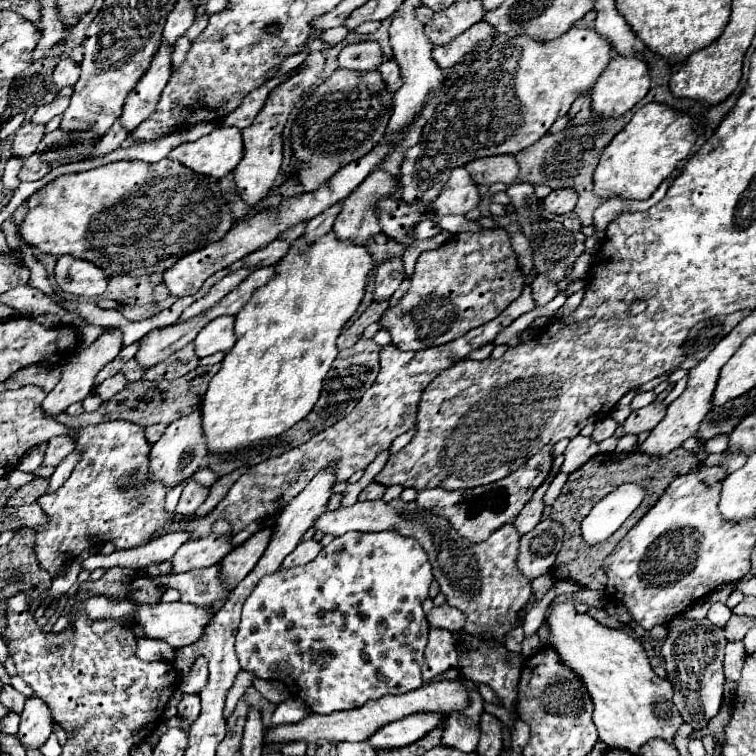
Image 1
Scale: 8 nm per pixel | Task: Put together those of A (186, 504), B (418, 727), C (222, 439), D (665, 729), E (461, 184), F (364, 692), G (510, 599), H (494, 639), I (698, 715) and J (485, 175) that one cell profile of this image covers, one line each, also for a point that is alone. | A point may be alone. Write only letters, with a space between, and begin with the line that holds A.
A
B
C
D
E
F
G H
I
J

